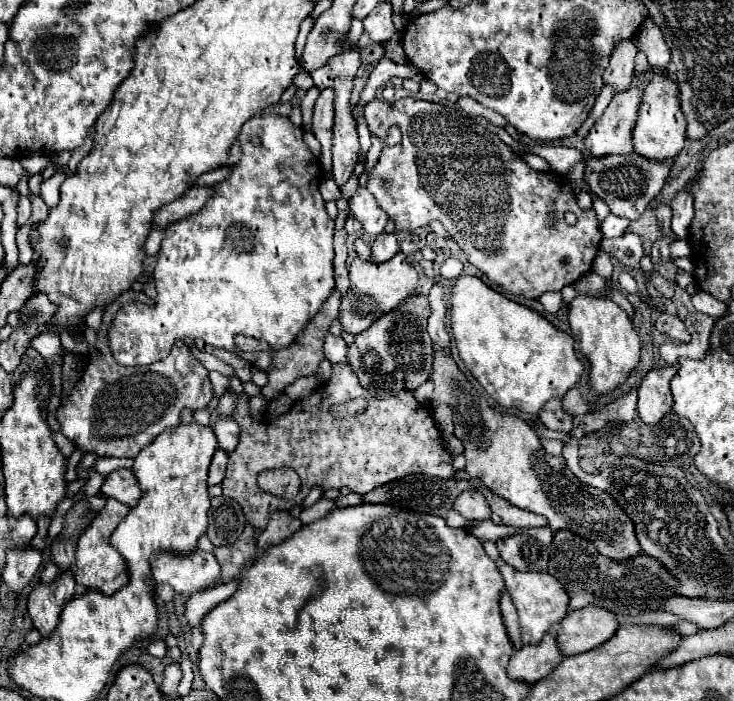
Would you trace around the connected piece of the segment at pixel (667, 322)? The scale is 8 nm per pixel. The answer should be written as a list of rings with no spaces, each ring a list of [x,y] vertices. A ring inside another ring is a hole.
[[[660,314],[656,320],[656,330],[672,340],[680,340],[680,342],[688,342],[690,334],[684,326],[684,322],[678,316],[670,316],[670,314]]]

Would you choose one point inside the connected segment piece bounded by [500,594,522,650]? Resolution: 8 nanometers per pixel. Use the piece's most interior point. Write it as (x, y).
(509, 617)

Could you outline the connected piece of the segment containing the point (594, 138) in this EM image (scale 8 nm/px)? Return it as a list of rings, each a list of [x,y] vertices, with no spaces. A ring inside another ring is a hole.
[[[650,68],[642,78],[638,86],[630,86],[628,90],[624,90],[622,94],[616,94],[612,98],[612,102],[608,104],[608,108],[604,110],[602,118],[592,126],[590,134],[584,138],[584,146],[592,156],[608,156],[608,154],[630,154],[632,152],[632,128],[636,124],[638,118],[638,104],[642,98],[642,90],[644,86],[650,82],[652,76],[656,76],[658,72],[662,72],[662,68]]]

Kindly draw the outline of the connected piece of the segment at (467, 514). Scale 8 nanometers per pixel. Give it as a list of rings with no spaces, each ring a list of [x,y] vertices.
[[[468,490],[460,494],[454,502],[454,510],[462,514],[470,522],[480,522],[480,520],[490,520],[490,506],[484,500],[484,496],[476,490]]]

